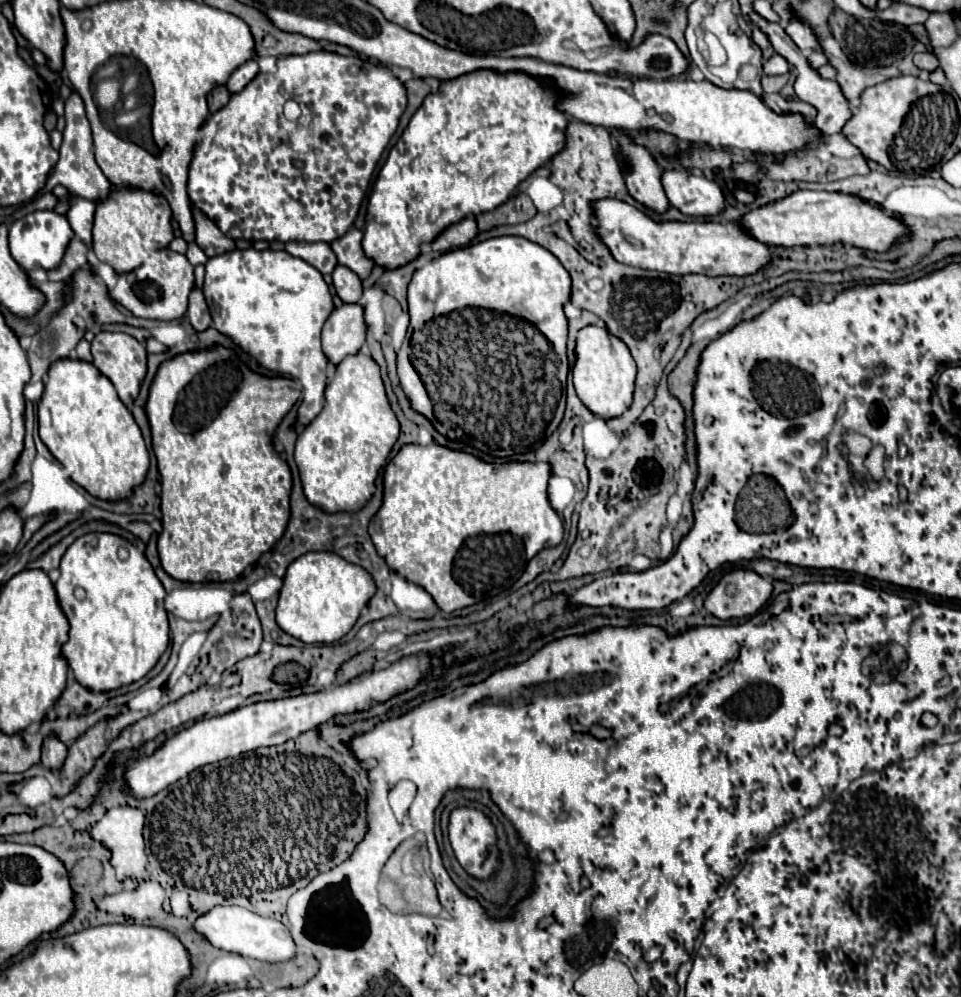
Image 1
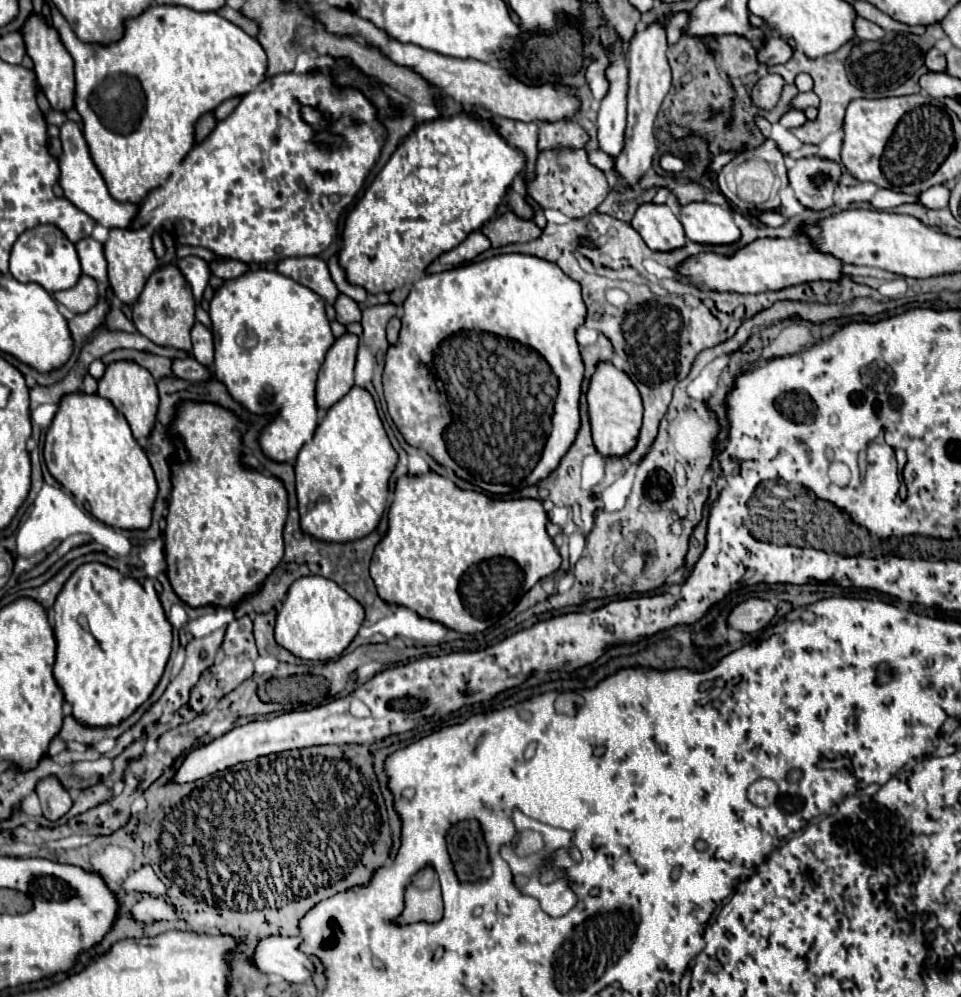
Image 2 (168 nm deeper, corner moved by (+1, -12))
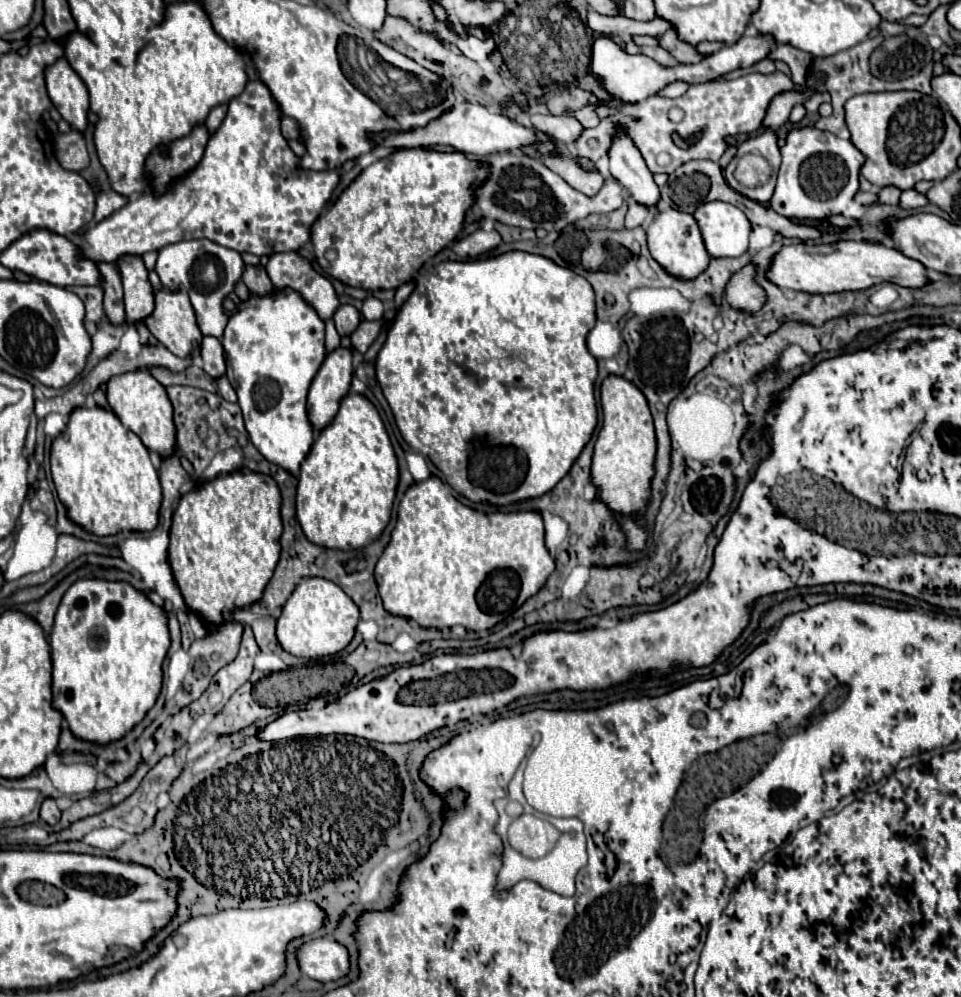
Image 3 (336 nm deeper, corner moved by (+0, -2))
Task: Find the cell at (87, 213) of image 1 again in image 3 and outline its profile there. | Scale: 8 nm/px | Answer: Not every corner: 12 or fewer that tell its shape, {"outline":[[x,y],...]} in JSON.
{"outline":[[96,263],[104,309],[112,323],[124,321],[122,283],[114,263]]}

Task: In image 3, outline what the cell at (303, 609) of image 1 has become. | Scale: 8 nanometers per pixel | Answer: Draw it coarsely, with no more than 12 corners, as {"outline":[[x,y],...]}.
{"outline":[[306,577],[276,621],[296,657],[340,653],[358,605],[336,583]]}

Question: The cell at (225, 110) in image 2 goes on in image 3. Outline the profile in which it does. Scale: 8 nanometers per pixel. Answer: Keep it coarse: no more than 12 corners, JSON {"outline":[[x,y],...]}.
{"outline":[[226,103],[214,107],[206,117],[208,131],[220,127],[226,117]]}

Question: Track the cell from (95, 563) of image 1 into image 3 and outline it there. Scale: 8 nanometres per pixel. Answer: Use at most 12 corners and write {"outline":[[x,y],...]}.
{"outline":[[78,579],[54,627],[72,733],[120,739],[156,703],[166,611]]}

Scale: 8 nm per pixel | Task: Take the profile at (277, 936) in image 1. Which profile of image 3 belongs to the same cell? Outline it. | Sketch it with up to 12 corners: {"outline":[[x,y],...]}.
{"outline":[[316,937],[296,951],[304,975],[336,981],[348,973],[348,951]]}

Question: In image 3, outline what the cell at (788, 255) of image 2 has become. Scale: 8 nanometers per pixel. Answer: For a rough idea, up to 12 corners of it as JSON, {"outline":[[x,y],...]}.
{"outline":[[880,243],[782,245],[766,271],[780,289],[862,291],[928,283]]}

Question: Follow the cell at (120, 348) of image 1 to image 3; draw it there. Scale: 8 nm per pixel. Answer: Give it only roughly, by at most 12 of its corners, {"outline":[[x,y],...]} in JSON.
{"outline":[[148,371],[106,383],[110,409],[158,455],[176,449],[172,403]]}

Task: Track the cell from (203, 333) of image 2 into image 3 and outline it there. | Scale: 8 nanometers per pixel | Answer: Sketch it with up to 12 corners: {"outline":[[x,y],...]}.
{"outline":[[206,335],[200,347],[204,371],[216,379],[226,363],[222,343]]}

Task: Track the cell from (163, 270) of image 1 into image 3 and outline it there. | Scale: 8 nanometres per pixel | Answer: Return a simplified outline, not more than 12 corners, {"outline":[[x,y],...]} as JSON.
{"outline":[[184,287],[154,291],[144,321],[178,357],[200,347],[194,309]]}

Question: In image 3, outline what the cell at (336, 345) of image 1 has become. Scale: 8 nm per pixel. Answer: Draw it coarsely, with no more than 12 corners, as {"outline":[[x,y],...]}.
{"outline":[[352,349],[324,359],[310,393],[308,415],[316,429],[334,419],[350,391]]}

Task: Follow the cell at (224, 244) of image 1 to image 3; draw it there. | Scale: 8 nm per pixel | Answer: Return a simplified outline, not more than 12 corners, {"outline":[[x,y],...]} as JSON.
{"outline":[[246,265],[242,281],[254,295],[272,287],[262,265]]}

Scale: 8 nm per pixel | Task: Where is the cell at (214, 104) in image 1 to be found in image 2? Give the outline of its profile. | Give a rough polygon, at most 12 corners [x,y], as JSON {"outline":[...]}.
{"outline":[[213,113],[203,115],[195,125],[195,143],[217,125]]}

